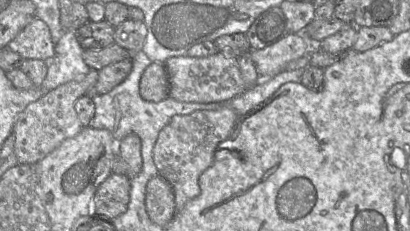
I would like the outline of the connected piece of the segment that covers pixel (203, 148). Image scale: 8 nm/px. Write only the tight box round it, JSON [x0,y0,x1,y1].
[153,107,238,212]

